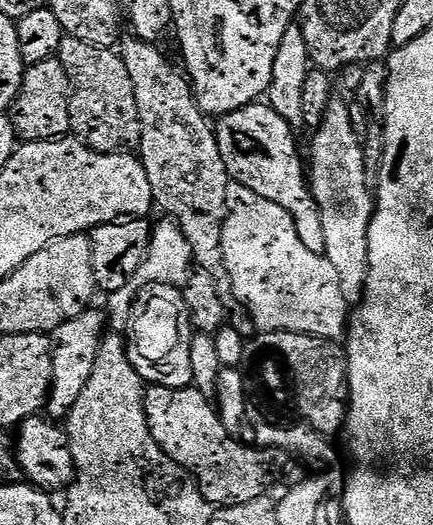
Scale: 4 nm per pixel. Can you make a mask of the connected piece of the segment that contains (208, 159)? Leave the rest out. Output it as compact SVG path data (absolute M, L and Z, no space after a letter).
M133 37L123 38L120 43L120 54L124 61L124 69L128 69L128 77L132 77L132 89L136 93L136 109L142 122L142 142L140 158L148 173L148 185L152 185L152 197L157 210L180 225L184 237L188 237L188 245L192 245L194 263L208 273L216 281L216 289L220 301L226 310L226 323L236 333L247 337L255 334L254 318L250 316L246 306L234 296L230 274L226 262L222 260L222 230L226 220L226 198L231 177L224 165L224 157L220 157L218 136L215 128L208 124L207 116L198 108L198 100L188 82L187 76L178 71L162 56L161 46L146 43Z

